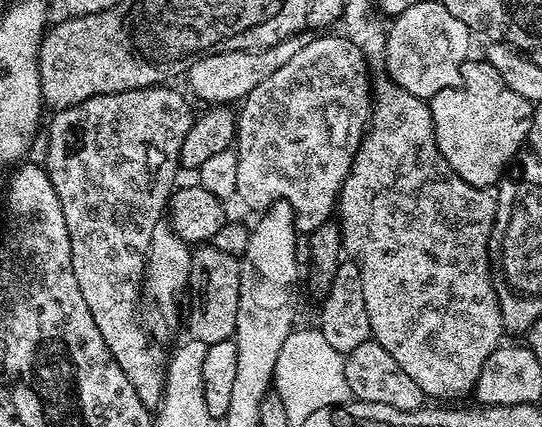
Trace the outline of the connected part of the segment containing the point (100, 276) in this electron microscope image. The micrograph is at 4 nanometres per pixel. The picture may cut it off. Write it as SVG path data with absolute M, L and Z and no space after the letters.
M152 87L150 89L130 89L129 91L121 91L120 93L106 93L105 95L97 95L93 99L85 99L81 103L77 103L73 107L68 109L58 110L54 114L55 117L51 121L51 126L46 126L45 134L47 137L47 156L45 160L45 168L49 179L53 183L53 191L57 191L57 199L61 199L61 211L65 211L65 227L69 227L69 243L71 244L71 250L73 251L73 275L77 275L77 287L81 287L81 295L85 299L85 307L89 307L89 315L93 315L93 323L97 323L97 331L101 331L101 339L105 339L105 347L109 347L111 352L111 358L119 364L121 371L125 371L125 375L129 375L129 383L133 383L133 391L137 391L137 399L141 399L141 403L150 411L158 410L160 403L163 402L163 392L165 391L165 381L167 379L167 362L169 360L168 354L163 353L163 349L159 345L154 345L151 342L149 334L143 330L143 321L139 318L139 297L141 301L141 286L143 284L143 268L147 265L147 247L145 244L145 235L150 235L153 231L153 227L161 220L161 213L158 213L159 209L159 193L164 195L172 192L175 181L175 169L179 165L179 156L181 155L181 143L185 143L185 135L189 135L189 127L194 123L196 114L191 113L189 106L183 102L183 97L175 89L167 89L171 87Z

